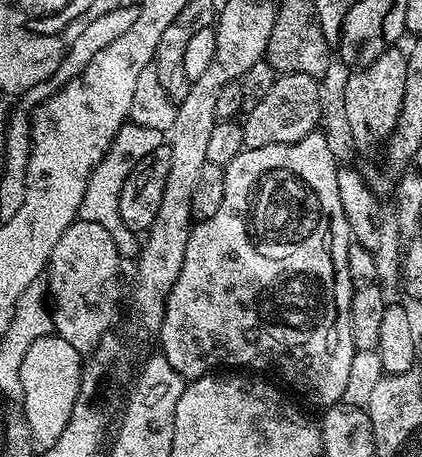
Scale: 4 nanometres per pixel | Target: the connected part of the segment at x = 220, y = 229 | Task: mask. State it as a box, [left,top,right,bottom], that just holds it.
[159,130,355,406]

